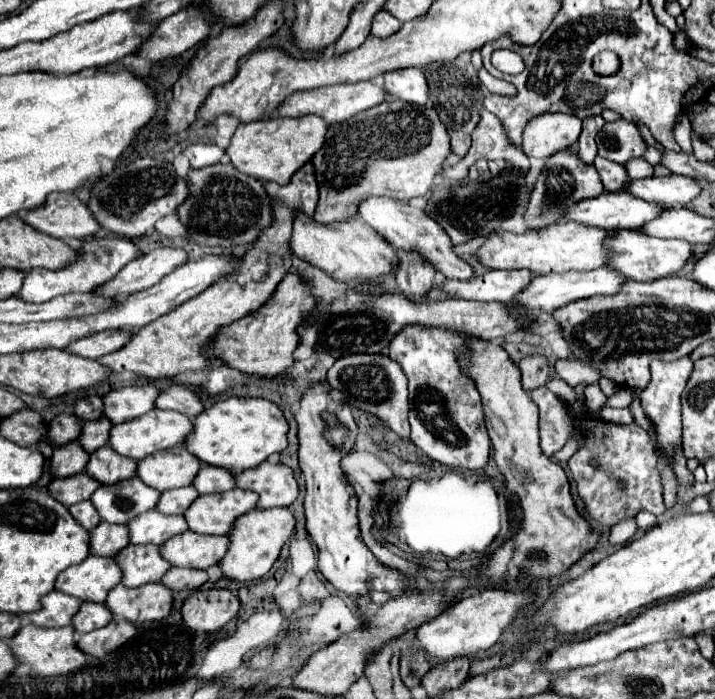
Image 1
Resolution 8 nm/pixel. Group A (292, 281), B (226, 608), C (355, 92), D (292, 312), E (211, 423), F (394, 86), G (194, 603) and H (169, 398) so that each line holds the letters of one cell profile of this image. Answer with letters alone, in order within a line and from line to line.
A D
B G
C
E
F
H

